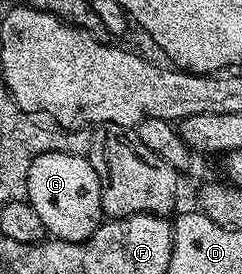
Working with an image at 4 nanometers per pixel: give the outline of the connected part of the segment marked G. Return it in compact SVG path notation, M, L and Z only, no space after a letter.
M43 153L30 163L28 204L38 211L44 232L57 241L85 241L102 223L102 187L98 171L87 157L73 153Z

